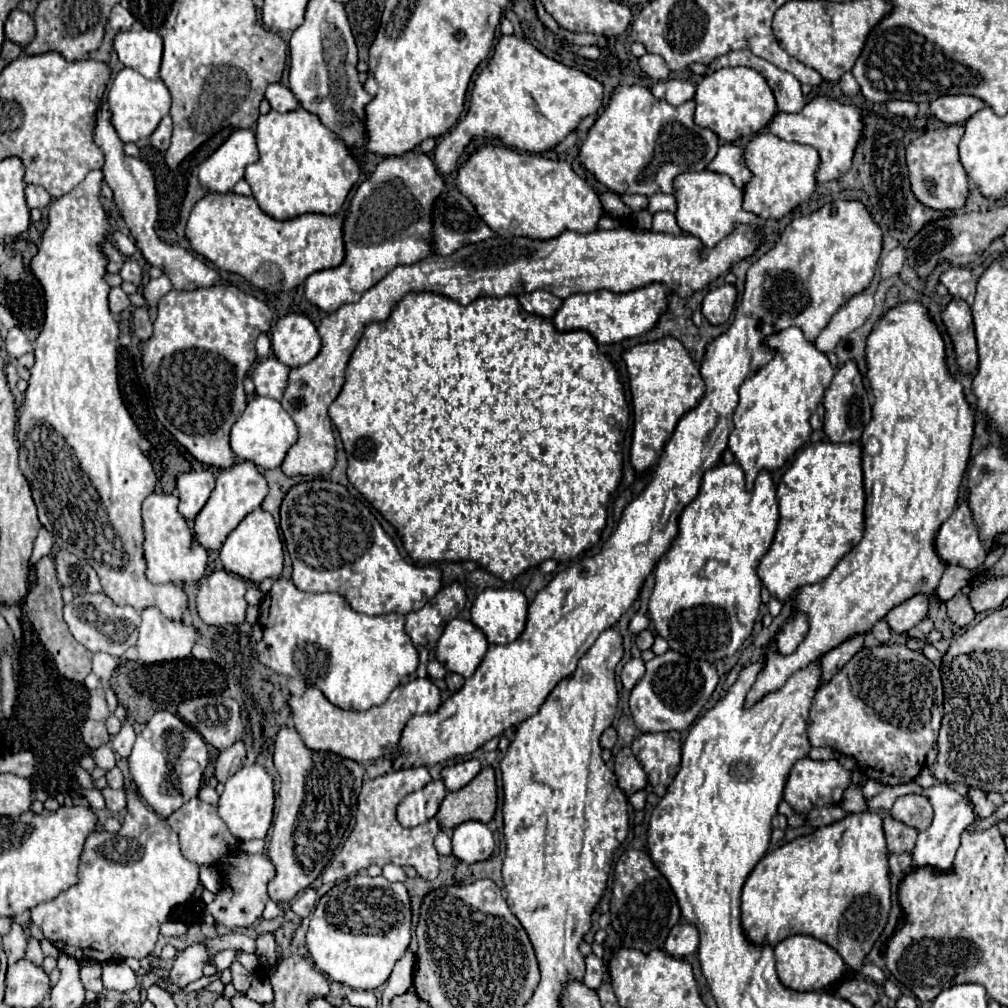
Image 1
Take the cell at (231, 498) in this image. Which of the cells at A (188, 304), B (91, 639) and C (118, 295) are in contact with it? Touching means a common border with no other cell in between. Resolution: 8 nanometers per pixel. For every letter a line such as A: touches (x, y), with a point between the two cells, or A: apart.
A: touches (227, 467)
B: apart
C: apart

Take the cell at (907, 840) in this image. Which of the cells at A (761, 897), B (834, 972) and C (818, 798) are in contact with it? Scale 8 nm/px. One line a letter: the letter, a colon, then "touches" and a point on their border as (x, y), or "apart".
A: touches (884, 835)
B: apart
C: apart

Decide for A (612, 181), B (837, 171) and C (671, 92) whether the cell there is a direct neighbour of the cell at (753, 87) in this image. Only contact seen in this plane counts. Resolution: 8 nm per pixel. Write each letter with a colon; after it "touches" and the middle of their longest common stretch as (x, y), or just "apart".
A: touches (702, 125)
B: touches (771, 119)
C: touches (695, 90)

